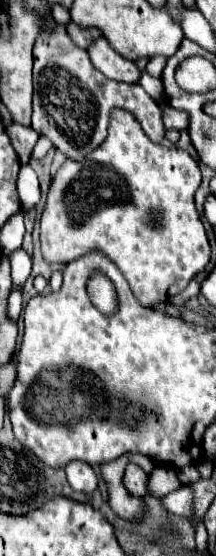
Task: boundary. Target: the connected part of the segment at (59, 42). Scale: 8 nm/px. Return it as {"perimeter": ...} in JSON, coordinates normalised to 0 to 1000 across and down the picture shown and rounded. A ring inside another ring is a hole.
{"perimeter":[[[264,45],[255,56],[171,70],[153,103],[153,232],[218,246],[310,286],[375,290],[486,254],[505,200],[523,192],[606,200],[708,257],[745,257],[764,250],[745,196],[671,167],[671,160],[653,153],[495,142],[431,121],[412,95],[329,74],[292,45]]]}

